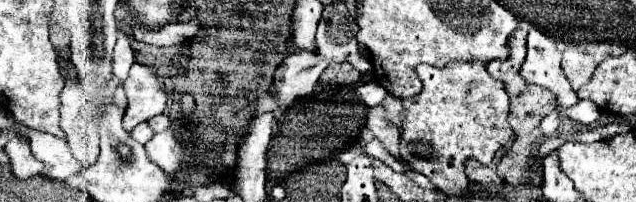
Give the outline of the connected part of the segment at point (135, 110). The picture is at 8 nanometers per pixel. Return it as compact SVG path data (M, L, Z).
M134 64L124 82L124 90L128 96L124 128L128 132L132 132L136 124L146 122L156 114L162 114L162 108L166 106L166 94L158 86L158 76L152 68Z

